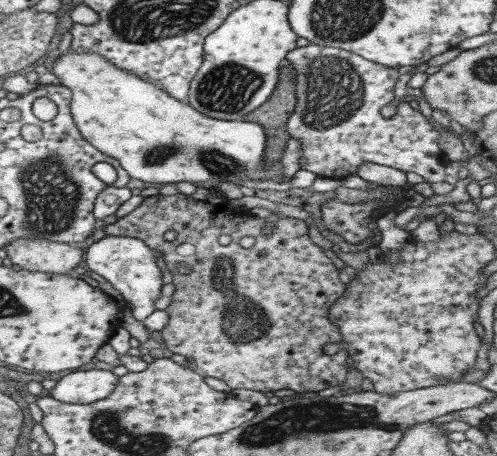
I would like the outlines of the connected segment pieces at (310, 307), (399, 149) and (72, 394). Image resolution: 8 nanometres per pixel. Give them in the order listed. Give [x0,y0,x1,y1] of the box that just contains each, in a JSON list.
[[102,187,348,395],[284,43,447,184],[46,370,118,404]]

